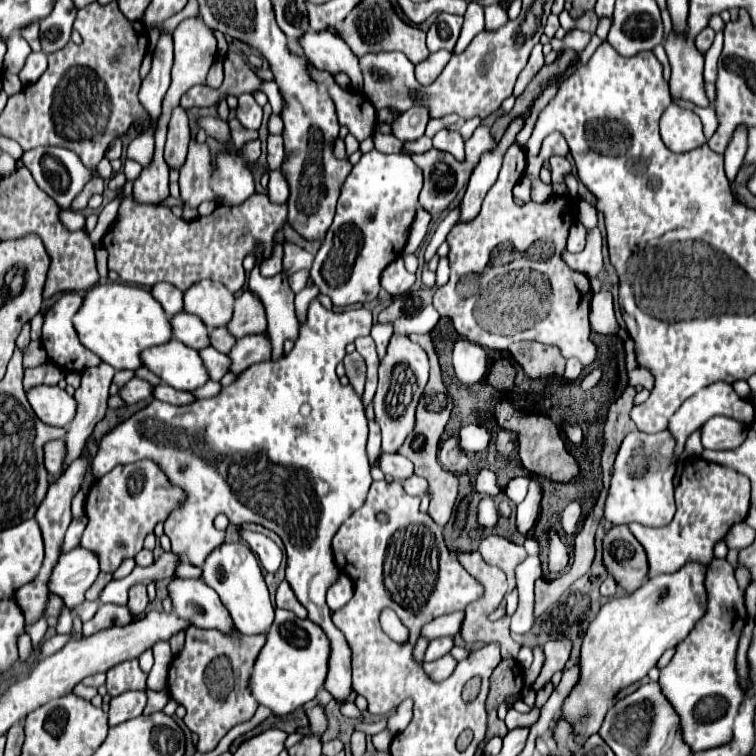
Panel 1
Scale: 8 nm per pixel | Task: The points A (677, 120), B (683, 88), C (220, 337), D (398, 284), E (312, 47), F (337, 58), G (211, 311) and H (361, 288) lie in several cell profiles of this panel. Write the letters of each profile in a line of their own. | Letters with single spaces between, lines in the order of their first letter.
A
B
C
D
E F
G
H

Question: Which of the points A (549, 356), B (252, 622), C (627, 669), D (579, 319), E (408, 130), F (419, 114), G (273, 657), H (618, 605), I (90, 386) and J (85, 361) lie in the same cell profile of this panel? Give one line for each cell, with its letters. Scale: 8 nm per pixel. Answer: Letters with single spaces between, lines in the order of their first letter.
A
B
C H
D
E F
G
I
J

